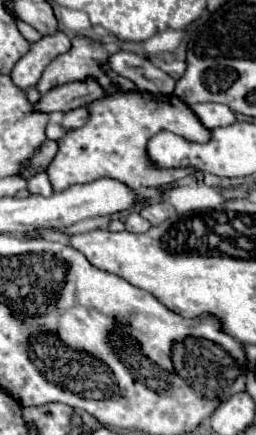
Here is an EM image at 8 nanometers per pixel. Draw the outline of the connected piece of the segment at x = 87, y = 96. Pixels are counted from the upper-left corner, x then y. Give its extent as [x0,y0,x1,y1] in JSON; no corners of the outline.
[35,77,105,113]

